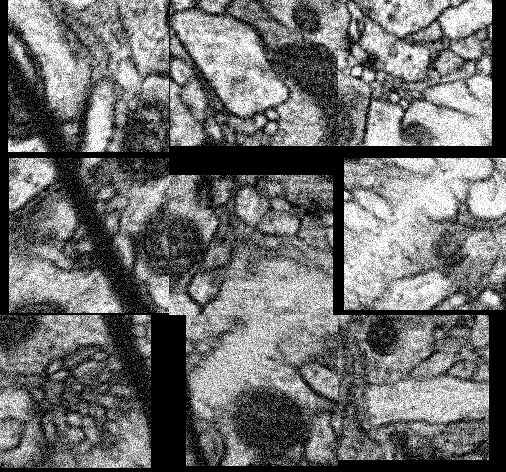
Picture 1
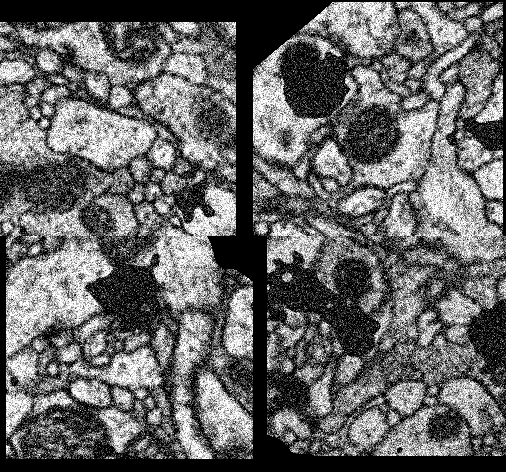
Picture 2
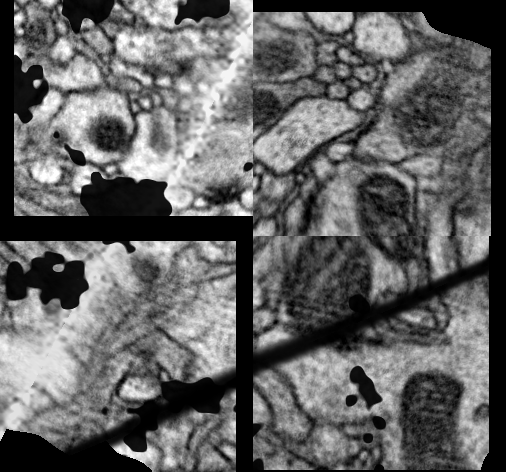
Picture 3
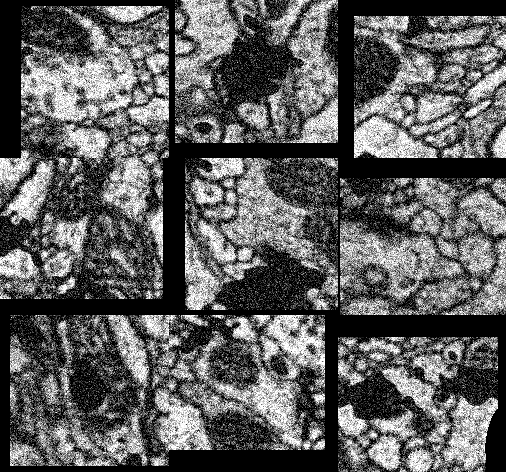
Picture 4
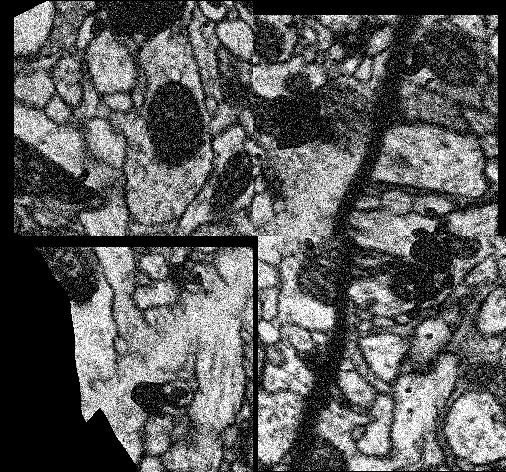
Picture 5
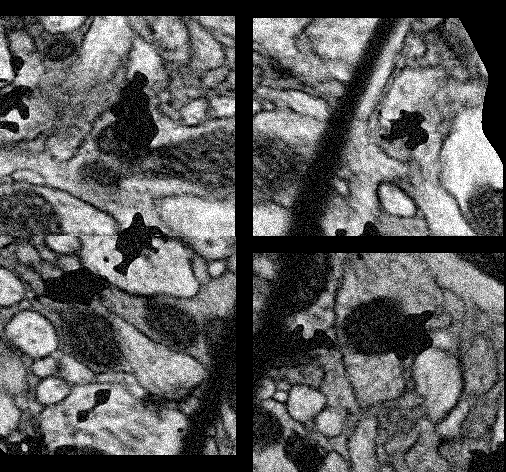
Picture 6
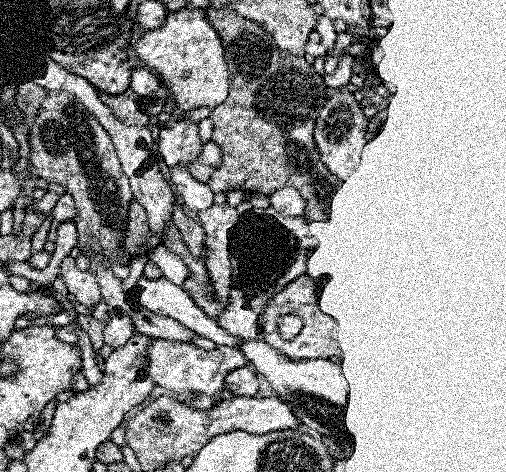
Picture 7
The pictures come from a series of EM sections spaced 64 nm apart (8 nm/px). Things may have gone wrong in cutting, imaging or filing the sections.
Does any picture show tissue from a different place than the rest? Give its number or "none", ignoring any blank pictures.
none

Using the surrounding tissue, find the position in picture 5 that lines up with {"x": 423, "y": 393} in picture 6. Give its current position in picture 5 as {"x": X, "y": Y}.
{"x": 123, "y": 45}

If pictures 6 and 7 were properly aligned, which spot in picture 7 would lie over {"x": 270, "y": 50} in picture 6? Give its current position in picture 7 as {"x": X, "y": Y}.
{"x": 24, "y": 289}

